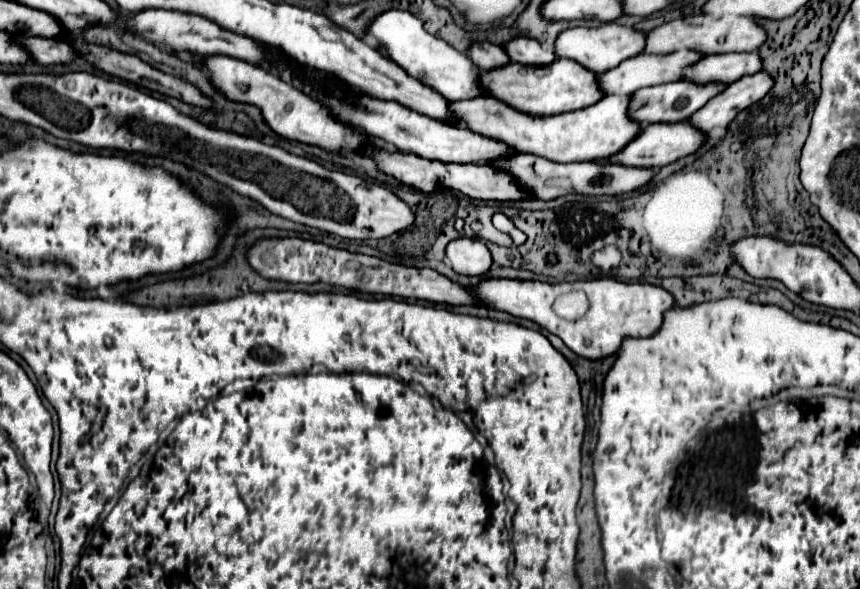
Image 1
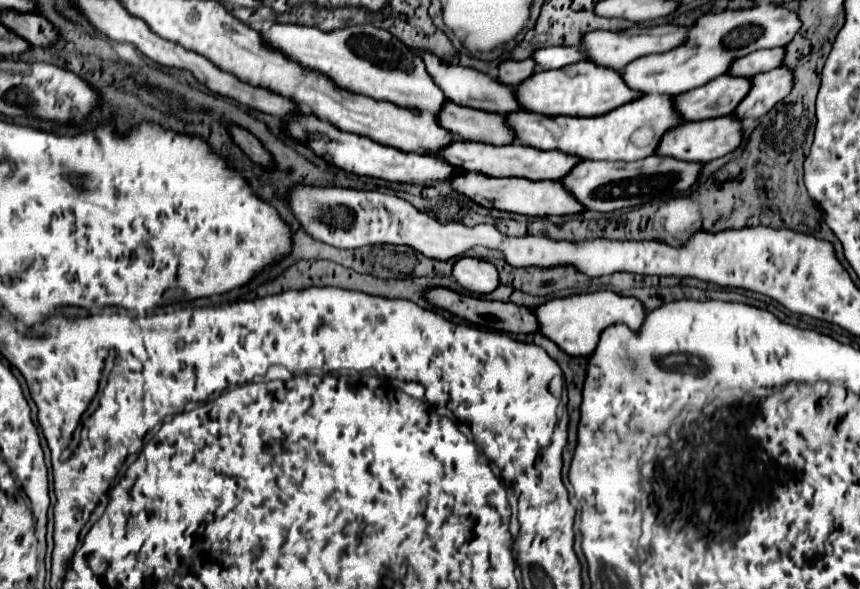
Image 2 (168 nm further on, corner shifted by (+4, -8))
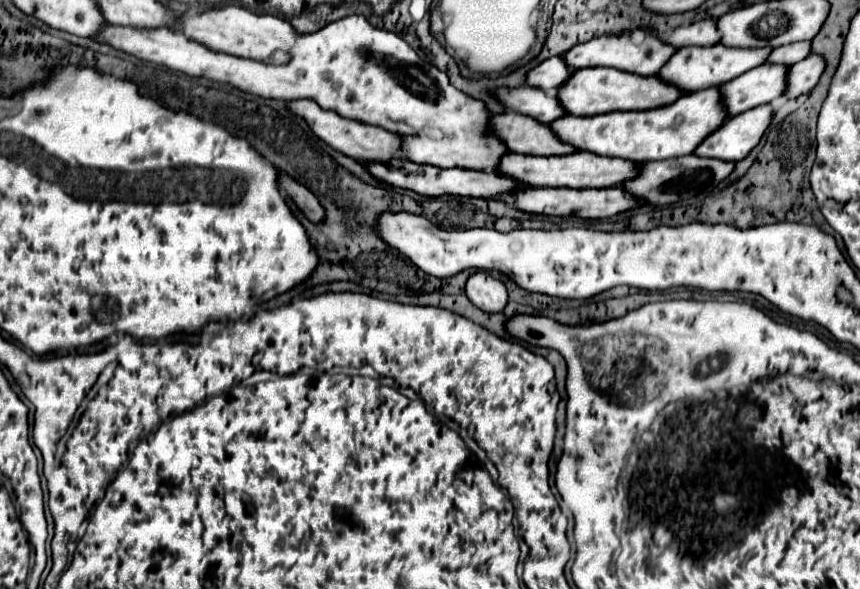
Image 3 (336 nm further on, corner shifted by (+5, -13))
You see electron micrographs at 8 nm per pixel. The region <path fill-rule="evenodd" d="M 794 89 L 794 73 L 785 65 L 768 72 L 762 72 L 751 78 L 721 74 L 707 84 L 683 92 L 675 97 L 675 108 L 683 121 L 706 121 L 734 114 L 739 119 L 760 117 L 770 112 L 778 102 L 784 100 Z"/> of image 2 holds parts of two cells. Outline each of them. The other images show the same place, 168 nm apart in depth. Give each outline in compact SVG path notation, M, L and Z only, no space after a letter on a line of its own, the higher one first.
M785 65L762 72L751 79L750 92L747 92L733 114L739 119L759 119L770 112L778 102L788 97L793 89L794 73Z
M721 74L707 84L675 97L683 121L706 121L733 114L750 92L751 78Z

